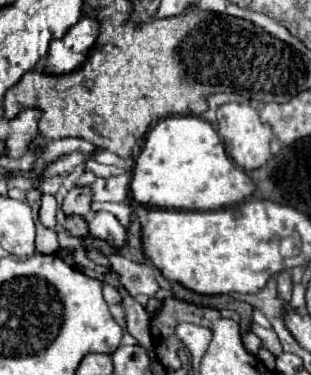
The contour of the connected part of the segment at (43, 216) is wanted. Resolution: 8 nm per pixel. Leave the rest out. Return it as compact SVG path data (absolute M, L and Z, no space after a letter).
M50 194L42 196L42 206L40 206L40 222L46 228L54 228L56 226L56 200Z

